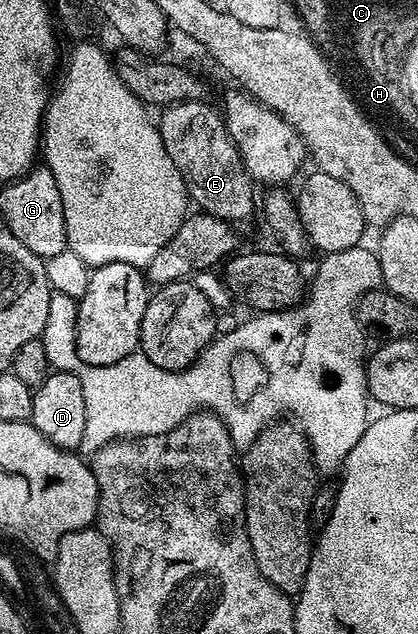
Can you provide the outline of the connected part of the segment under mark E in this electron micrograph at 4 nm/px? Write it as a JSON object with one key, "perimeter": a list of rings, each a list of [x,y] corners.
{"perimeter":[[[187,100],[170,104],[157,122],[166,152],[173,158],[186,183],[187,194],[198,209],[231,223],[247,219],[257,206],[254,183],[244,168],[243,159],[228,134],[226,121],[206,101]]]}

